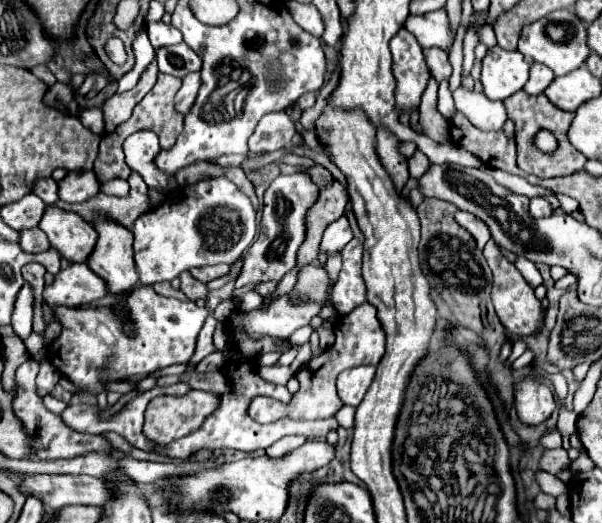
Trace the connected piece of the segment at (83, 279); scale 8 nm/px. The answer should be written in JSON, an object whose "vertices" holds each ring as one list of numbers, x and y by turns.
{"vertices":[[70,264,68,268,60,270,56,276,54,276,54,282,48,284,44,288,44,302,54,310,58,306,78,306,78,304,88,304,88,302,94,302,102,296,106,296,106,282,96,276,86,264]]}

